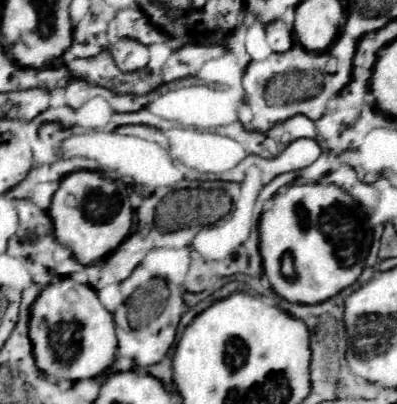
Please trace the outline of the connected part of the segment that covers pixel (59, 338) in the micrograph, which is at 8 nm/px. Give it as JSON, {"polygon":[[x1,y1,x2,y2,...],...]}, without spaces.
{"polygon":[[59,278,45,286,31,306,29,338,37,366,55,380,81,382,97,378,115,362,117,338,111,312,103,308,97,292,71,278]]}

